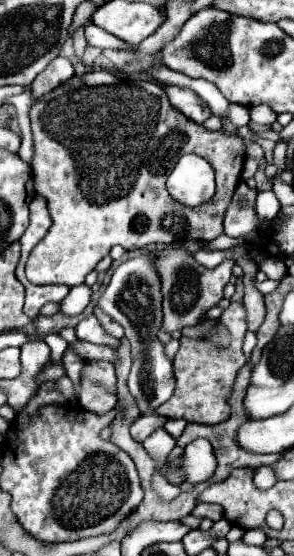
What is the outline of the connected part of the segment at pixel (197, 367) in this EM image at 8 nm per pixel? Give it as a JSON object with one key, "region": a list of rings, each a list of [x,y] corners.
{"region":[[[231,302],[229,308],[223,310],[219,322],[231,334],[229,348],[221,348],[209,340],[181,336],[179,340],[181,346],[175,354],[175,372],[179,372],[179,386],[175,388],[175,394],[155,410],[157,414],[165,418],[185,418],[187,422],[201,422],[201,424],[219,424],[225,418],[229,418],[231,408],[227,404],[227,398],[231,394],[231,386],[237,370],[247,362],[241,350],[243,336],[247,332],[243,304]]]}

